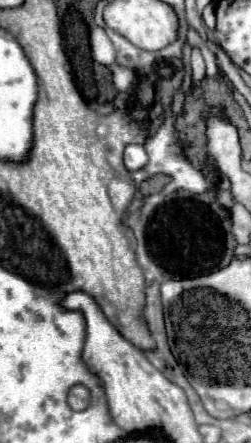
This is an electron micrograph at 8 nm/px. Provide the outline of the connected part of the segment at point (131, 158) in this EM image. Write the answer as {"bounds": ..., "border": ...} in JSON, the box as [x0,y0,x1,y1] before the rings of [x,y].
{"bounds":[123,144,147,172],"border":[[[129,144],[125,148],[123,160],[125,160],[127,170],[133,172],[133,170],[139,170],[139,168],[143,168],[147,164],[147,152],[145,152],[145,148],[141,144]]]}

